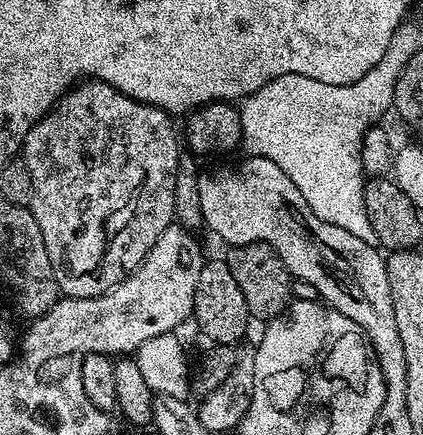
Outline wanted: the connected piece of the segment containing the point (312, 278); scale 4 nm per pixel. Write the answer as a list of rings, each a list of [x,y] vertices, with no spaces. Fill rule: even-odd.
[[[249,155],[245,159],[234,168],[226,168],[203,179],[200,207],[207,224],[230,246],[242,247],[256,241],[272,245],[285,262],[291,277],[316,286],[319,297],[327,305],[360,325],[371,343],[371,352],[377,359],[385,383],[385,398],[381,407],[388,414],[402,412],[402,404],[407,404],[407,355],[396,323],[395,304],[391,301],[391,284],[388,282],[383,255],[379,255],[369,241],[334,223],[324,222],[276,162],[266,156]]]

